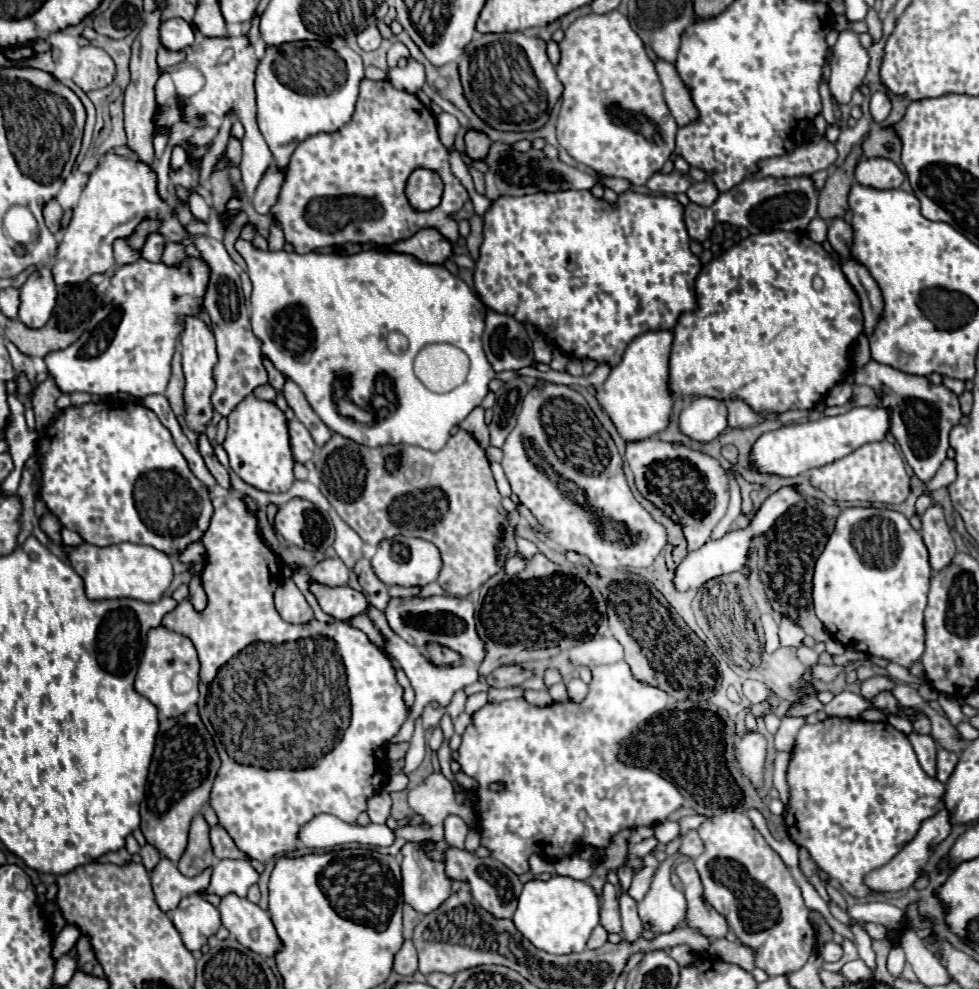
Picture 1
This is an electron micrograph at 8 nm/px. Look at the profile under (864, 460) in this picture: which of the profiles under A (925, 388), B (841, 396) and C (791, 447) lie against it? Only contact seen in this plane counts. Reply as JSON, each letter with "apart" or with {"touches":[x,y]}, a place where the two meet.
{"A":{"touches":[901,453]},"B":"apart","C":{"touches":[846,455]}}

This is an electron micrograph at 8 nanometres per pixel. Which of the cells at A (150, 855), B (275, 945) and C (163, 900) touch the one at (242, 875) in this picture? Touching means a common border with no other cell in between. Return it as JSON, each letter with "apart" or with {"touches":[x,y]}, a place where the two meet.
{"A":"apart","B":{"touches":[234,894]},"C":{"touches":[209,880]}}

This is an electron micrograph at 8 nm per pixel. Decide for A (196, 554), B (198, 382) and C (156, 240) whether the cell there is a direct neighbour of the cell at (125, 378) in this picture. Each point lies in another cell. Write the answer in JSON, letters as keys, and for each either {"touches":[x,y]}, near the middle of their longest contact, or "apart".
{"A":"apart","B":{"touches":[183,326]},"C":{"touches":[149,261]}}

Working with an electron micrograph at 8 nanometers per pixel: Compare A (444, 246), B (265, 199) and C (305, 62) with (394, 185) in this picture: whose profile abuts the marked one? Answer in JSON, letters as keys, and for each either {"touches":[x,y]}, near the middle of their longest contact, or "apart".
{"A":{"touches":[421,229]},"B":{"touches":[279,193]},"C":{"touches":[328,131]}}

